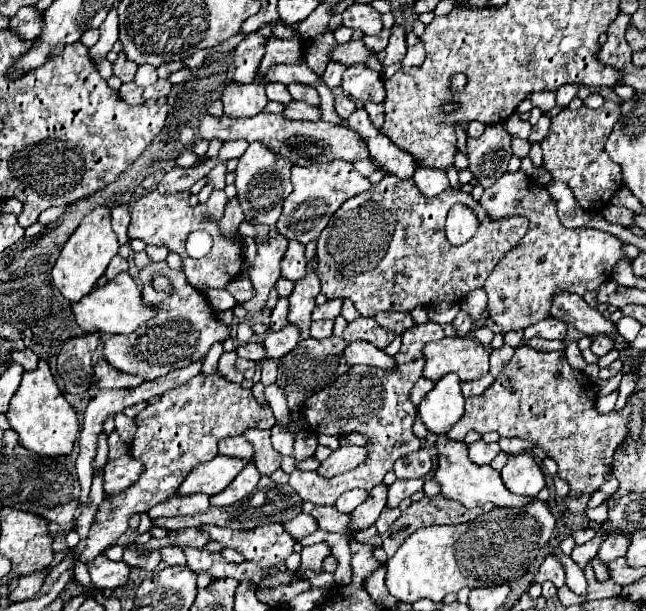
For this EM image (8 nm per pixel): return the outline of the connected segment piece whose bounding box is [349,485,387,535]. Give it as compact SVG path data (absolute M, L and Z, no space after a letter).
M377 485L369 493L367 501L361 503L361 507L357 507L349 515L351 517L351 521L349 521L349 533L355 535L355 533L359 533L359 531L363 531L363 529L367 529L371 525L375 525L377 517L385 509L385 505L387 505L387 485Z

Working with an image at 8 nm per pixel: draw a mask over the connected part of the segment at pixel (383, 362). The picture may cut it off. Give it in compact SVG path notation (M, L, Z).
M365 341L349 343L349 347L345 349L345 359L351 365L361 363L361 365L379 367L379 369L385 369L385 371L395 371L397 369L397 363L391 355L387 355L385 351L373 347L371 343L365 343Z

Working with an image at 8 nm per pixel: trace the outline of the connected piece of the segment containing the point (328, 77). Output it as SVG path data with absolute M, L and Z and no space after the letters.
M331 61L331 63L327 65L325 73L323 73L323 81L325 81L331 89L333 89L333 87L339 87L345 69L347 69L345 65L341 65L341 63L333 63L333 61Z

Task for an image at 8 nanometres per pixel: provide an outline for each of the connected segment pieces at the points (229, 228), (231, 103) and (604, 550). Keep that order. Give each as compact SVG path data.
M233 197L233 199L229 199L227 201L227 207L225 207L225 215L223 215L223 219L221 219L221 231L225 233L225 235L231 235L231 233L235 233L237 231L237 227L239 227L239 223L245 219L245 213L241 211L241 205L239 205L239 201L237 201L237 197Z
M229 83L223 91L223 107L225 107L225 115L229 117L237 117L237 119L245 119L245 117L253 117L257 113L261 113L265 109L265 105L269 103L267 95L265 95L265 85L261 83Z
M609 533L607 537L605 537L605 541L601 543L601 547L599 547L599 557L601 557L601 561L605 563L605 565L609 565L613 559L617 559L617 557L623 557L625 555L625 551L627 551L627 547L629 547L629 539L627 539L627 535L623 535L623 533Z

